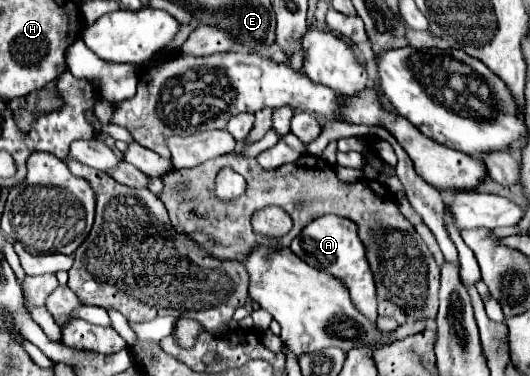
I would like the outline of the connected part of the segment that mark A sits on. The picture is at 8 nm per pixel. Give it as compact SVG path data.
M322 216L318 220L312 220L290 244L292 252L308 262L310 266L324 270L328 274L332 274L336 280L340 280L342 284L346 284L346 290L354 302L354 306L366 316L370 318L370 322L376 322L378 314L376 314L376 288L374 288L374 278L370 272L370 266L366 262L366 250L358 238L358 230L356 224L348 218L340 218L340 216Z

